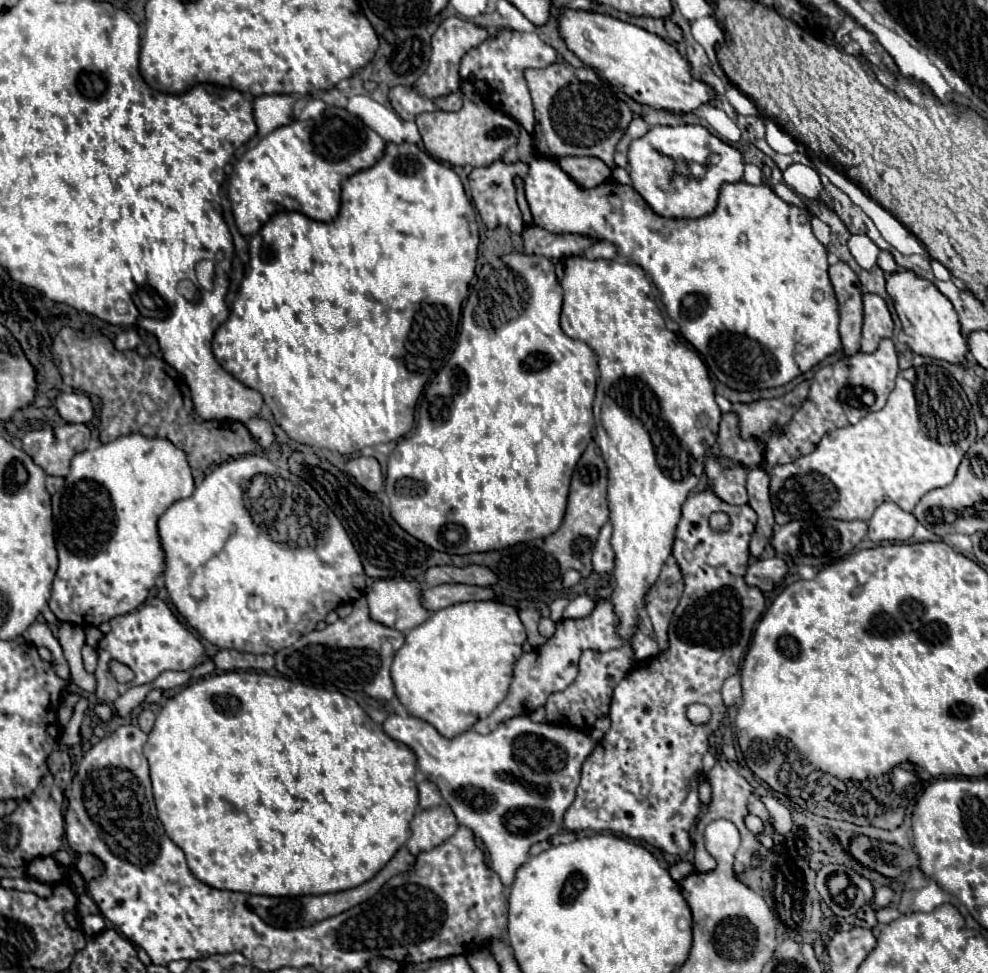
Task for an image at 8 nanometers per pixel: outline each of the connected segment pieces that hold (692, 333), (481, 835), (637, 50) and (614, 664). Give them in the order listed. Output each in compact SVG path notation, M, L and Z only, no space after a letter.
M534 159L530 163L528 175L524 179L524 187L526 187L526 199L534 217L534 223L542 229L554 231L554 233L580 233L580 235L590 235L594 239L604 239L610 241L618 247L620 255L626 255L638 263L654 281L654 285L660 291L662 303L670 315L670 319L674 319L680 325L680 333L696 347L696 351L702 355L706 367L714 373L714 377L724 383L730 389L736 391L758 391L758 389L772 389L772 387L780 387L790 383L792 379L796 379L798 375L810 371L814 365L818 365L820 361L824 361L828 355L836 353L842 347L840 341L840 333L838 333L838 303L836 303L836 295L832 289L832 283L828 279L828 263L826 263L826 247L814 237L812 229L810 229L810 219L808 213L800 207L794 207L790 203L784 203L768 185L748 185L744 181L740 183L726 183L722 185L720 191L720 199L718 205L714 209L714 213L700 217L700 219L666 219L656 215L648 203L630 187L630 185L620 185L620 183L604 183L600 187L594 189L582 189L578 187L562 169L556 161L548 161L548 159Z
M392 713L386 717L382 727L392 739L406 743L416 753L420 771L428 777L428 781L438 785L442 797L452 807L458 823L470 827L474 835L488 849L492 869L498 873L504 887L510 887L514 883L514 875L518 867L526 863L528 849L534 843L546 841L552 835L560 833L564 813L576 797L580 767L584 759L592 753L592 745L596 745L596 741L592 743L590 735L578 729L550 725L550 723L534 723L528 715L508 719L488 735L480 735L474 729L468 729L452 739L442 737L430 723L412 715L402 717Z
M564 9L564 13L560 15L560 35L566 41L568 49L574 51L588 67L598 69L614 87L622 89L628 97L632 97L642 105L648 105L658 111L668 111L668 113L694 113L702 105L710 105L716 99L716 91L708 83L692 77L688 59L682 57L674 45L670 45L666 39L638 25L614 19L610 15L602 15L602 13L582 13L582 11Z
M622 645L620 649L612 649L606 653L596 651L584 651L578 665L578 677L576 681L560 693L554 693L546 701L546 715L550 723L566 723L570 727L578 729L590 729L598 717L608 715L612 689L628 675L634 663L634 651L630 645Z

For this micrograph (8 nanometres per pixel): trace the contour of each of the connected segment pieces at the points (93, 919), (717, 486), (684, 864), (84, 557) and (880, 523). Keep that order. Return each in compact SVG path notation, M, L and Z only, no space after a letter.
M88 915L82 919L82 931L86 937L94 937L94 935L102 933L104 927L106 927L106 923L100 915Z
M710 457L706 461L704 473L708 477L708 489L714 491L724 503L728 505L744 505L744 483L740 465L734 467L722 467L716 457Z
M678 861L678 863L670 865L670 875L672 875L672 879L674 879L676 883L680 883L686 875L690 875L690 873L694 873L694 871L696 871L696 867L694 867L690 861Z
M132 433L74 455L64 487L52 495L56 549L60 559L52 585L52 613L66 623L82 625L84 621L86 625L98 627L118 615L138 609L146 601L156 579L164 573L166 565L156 527L158 515L162 515L170 503L186 499L186 495L192 493L194 479L186 455L166 439L150 439Z
M882 503L868 521L868 537L880 541L908 541L914 535L918 521L912 513L902 511L896 503Z

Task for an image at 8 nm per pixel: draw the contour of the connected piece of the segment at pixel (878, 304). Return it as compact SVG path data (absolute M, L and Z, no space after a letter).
M864 295L864 327L862 327L862 353L874 353L880 339L892 337L894 321L886 301L878 295Z

